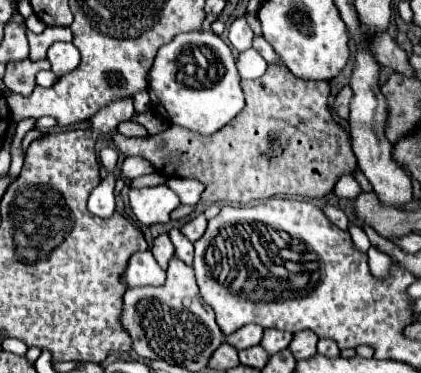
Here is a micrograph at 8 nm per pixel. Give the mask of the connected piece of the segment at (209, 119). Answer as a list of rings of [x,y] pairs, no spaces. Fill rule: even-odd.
[[[201,30],[183,32],[183,34],[177,34],[169,44],[161,46],[155,60],[153,60],[151,72],[149,72],[149,88],[147,90],[151,96],[149,110],[159,112],[171,124],[183,126],[187,130],[193,130],[193,132],[199,132],[205,136],[217,132],[221,126],[225,126],[229,120],[233,120],[239,114],[239,110],[243,110],[243,106],[245,106],[245,96],[241,90],[241,76],[239,76],[239,70],[235,66],[235,56],[231,54],[231,48],[211,30],[207,30],[207,32],[201,32]],[[187,46],[209,46],[213,50],[213,54],[219,60],[223,60],[225,76],[215,86],[206,88],[189,88],[187,86],[186,88],[183,82],[179,82],[179,78],[175,78],[175,74],[179,74],[177,56]]]

